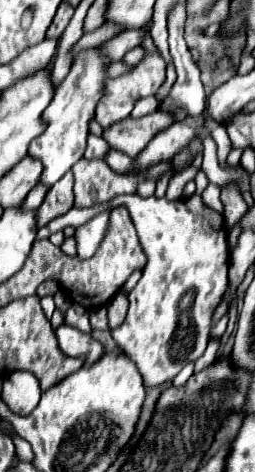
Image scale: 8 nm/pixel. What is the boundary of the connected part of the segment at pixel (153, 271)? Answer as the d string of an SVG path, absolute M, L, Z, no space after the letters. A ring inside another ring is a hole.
M134 193L102 203L102 207L94 211L72 207L60 219L52 219L48 225L40 227L38 239L48 239L68 225L80 227L94 215L116 205L128 207L148 263L138 285L128 295L128 315L124 323L112 331L112 337L138 365L144 387L164 387L174 381L186 363L194 363L206 351L214 311L228 289L228 231L224 219L198 195L168 201L158 197L144 199Z

